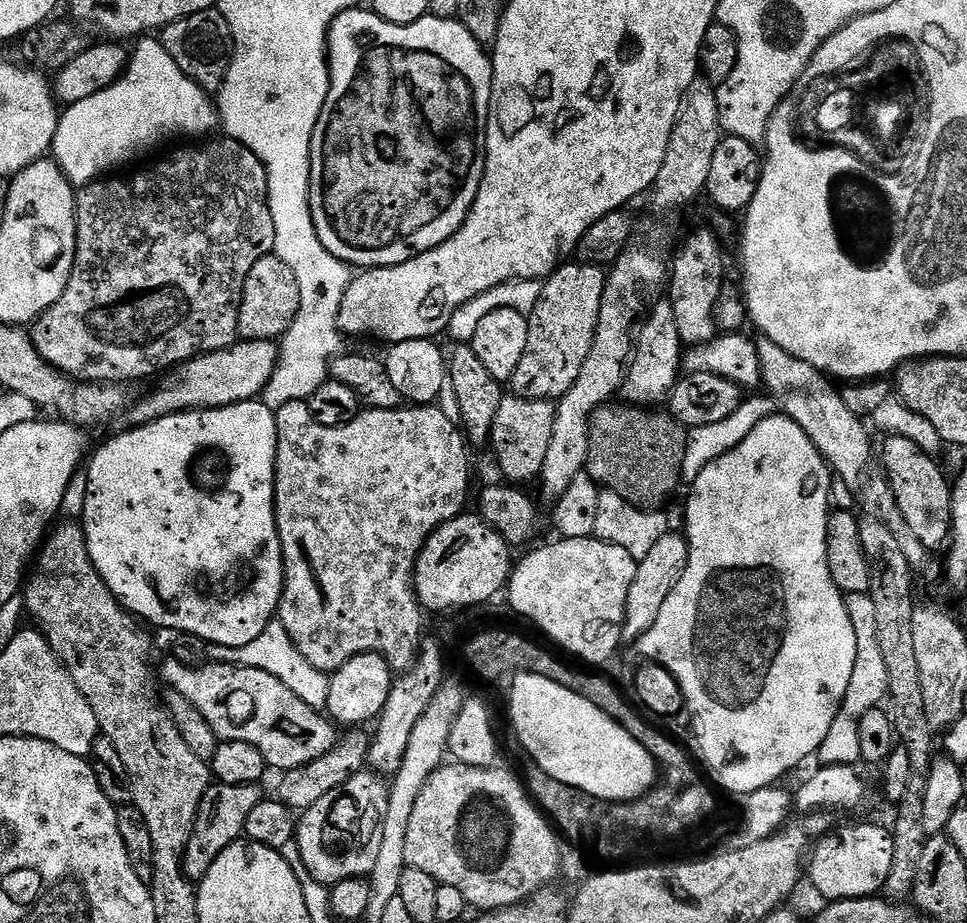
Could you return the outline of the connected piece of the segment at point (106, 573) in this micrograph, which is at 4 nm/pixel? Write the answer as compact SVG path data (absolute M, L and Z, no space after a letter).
M259 399L244 400L240 404L231 404L225 408L175 412L173 416L129 429L129 432L120 432L117 436L110 437L96 453L91 453L86 464L89 492L82 527L88 543L88 553L98 574L117 600L133 616L149 625L173 628L176 632L185 632L188 636L208 640L209 645L217 644L227 648L241 648L254 642L254 638L258 638L258 634L262 634L262 630L266 630L268 623L277 615L280 599L284 597L284 555L276 525L275 411L268 409Z

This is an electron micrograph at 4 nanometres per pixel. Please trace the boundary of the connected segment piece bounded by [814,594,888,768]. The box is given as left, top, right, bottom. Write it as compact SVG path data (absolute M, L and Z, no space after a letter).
M847 594L844 601L846 614L850 614L850 622L854 625L854 638L858 638L858 658L854 658L854 674L850 674L850 686L846 686L846 698L840 703L834 726L814 757L815 763L822 768L861 763L862 738L858 730L862 727L862 717L866 710L881 707L888 698L886 658L882 658L882 650L878 647L878 617L872 597L869 594Z

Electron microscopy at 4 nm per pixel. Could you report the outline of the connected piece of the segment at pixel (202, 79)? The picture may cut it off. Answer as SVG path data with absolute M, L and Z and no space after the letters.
M207 8L173 24L167 24L159 33L158 39L170 54L170 58L178 62L178 66L203 92L219 93L232 61L232 49L236 46L230 30L230 22L226 22L220 11L216 8Z

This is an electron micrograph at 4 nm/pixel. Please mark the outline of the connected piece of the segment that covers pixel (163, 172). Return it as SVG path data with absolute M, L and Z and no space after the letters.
M219 138L213 144L204 144L201 148L180 148L173 156L168 156L165 160L157 162L153 168L144 168L141 172L136 172L133 176L128 176L125 180L112 180L116 178L101 178L93 180L91 184L83 185L76 193L76 257L74 258L74 266L70 274L70 282L66 282L66 290L62 294L62 298L58 298L58 302L54 302L54 306L50 306L43 312L40 317L31 325L30 335L34 346L38 350L38 354L51 368L56 368L59 372L63 372L73 378L79 377L79 372L84 372L83 379L88 382L99 382L101 384L124 384L132 382L128 380L144 380L147 376L152 376L155 372L159 374L167 373L169 370L175 369L177 366L186 363L194 356L199 356L205 352L217 352L223 348L230 348L237 343L240 327L238 326L238 314L240 313L240 303L242 302L242 294L246 286L246 278L250 274L250 270L254 266L254 262L258 262L263 256L273 255L276 247L276 235L274 234L274 218L270 214L270 206L268 205L268 175L264 169L264 164L250 150L246 150L246 146L242 146L236 140L227 138Z

